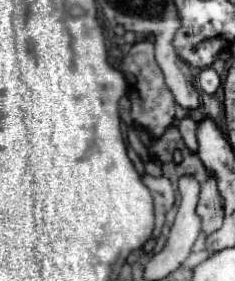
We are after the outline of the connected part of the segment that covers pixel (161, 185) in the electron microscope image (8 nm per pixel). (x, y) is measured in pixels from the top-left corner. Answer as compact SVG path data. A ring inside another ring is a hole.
M147 173L141 179L149 187L153 199L155 199L155 211L157 213L167 213L173 207L173 203L175 203L175 191L173 191L169 179L165 179L165 177L151 177Z

